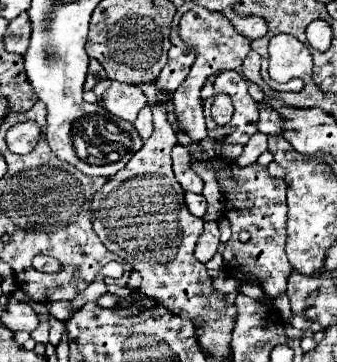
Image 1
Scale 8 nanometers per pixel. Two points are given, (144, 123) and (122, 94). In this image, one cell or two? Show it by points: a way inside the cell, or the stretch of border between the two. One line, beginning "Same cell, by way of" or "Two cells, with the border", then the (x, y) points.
Two cells, with the border (134, 124), (137, 120), (138, 114), (146, 106), (147, 103)

